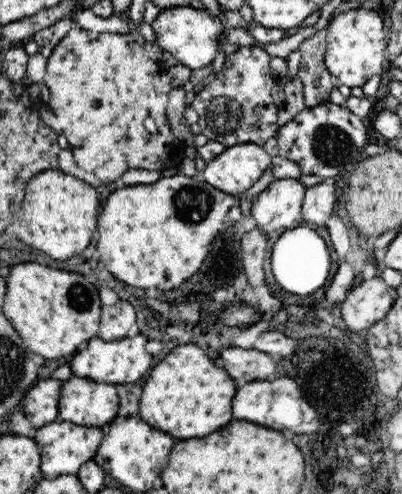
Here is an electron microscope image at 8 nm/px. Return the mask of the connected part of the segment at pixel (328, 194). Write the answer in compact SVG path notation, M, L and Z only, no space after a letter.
M323 181L307 187L302 204L302 219L317 226L324 226L332 216L337 204L337 190L334 181Z

